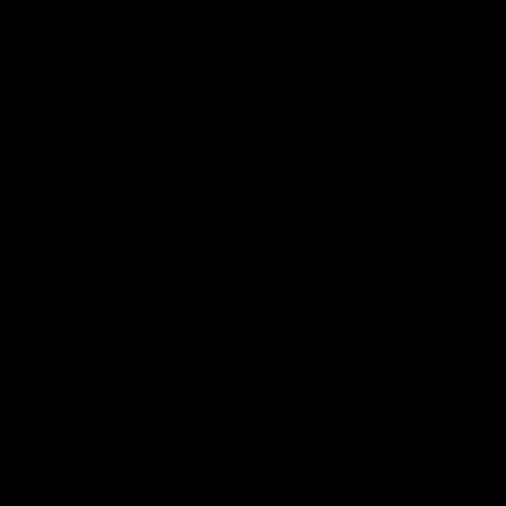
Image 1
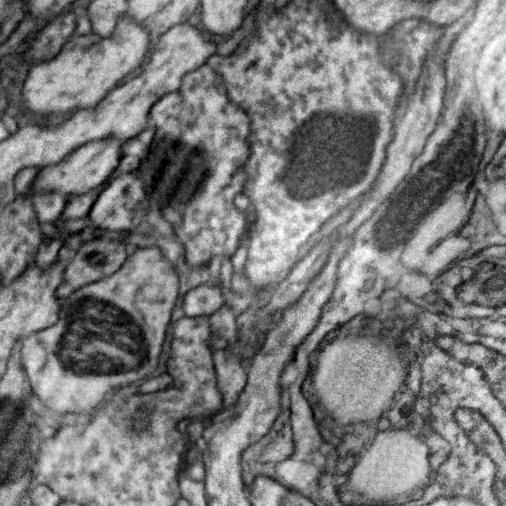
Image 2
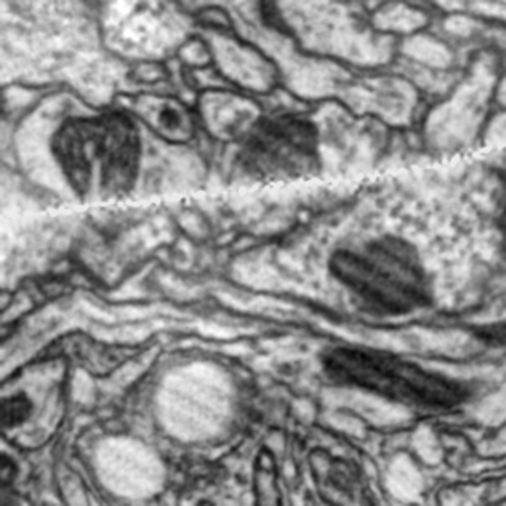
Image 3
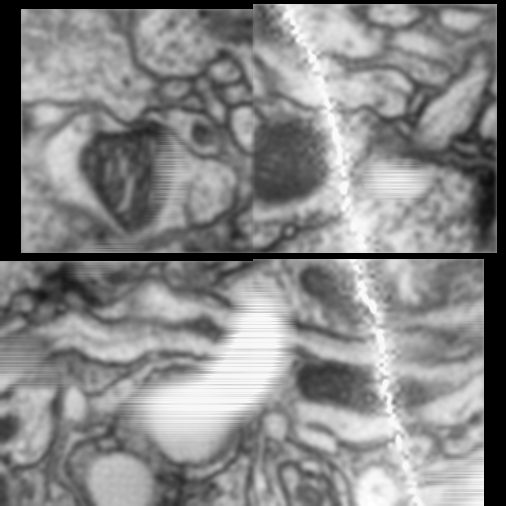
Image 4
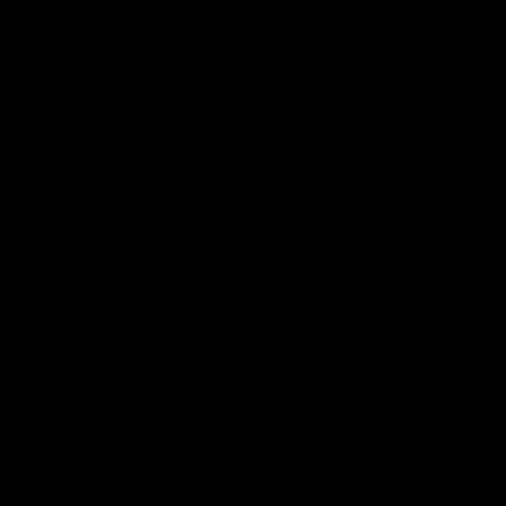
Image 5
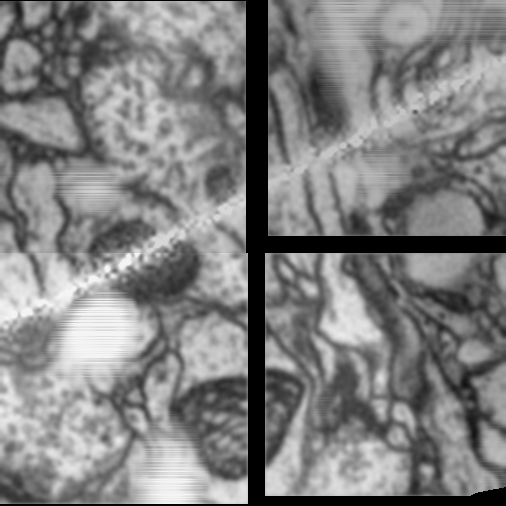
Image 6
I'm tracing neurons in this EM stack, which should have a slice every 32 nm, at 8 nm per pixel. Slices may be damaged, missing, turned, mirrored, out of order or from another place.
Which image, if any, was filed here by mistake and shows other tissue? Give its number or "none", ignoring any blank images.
none

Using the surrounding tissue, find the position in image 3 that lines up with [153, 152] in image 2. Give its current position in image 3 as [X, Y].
[291, 121]

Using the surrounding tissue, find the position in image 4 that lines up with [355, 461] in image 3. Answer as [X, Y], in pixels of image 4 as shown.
[326, 477]

